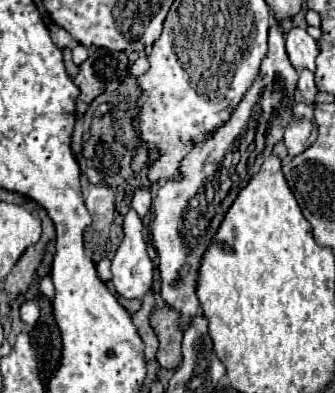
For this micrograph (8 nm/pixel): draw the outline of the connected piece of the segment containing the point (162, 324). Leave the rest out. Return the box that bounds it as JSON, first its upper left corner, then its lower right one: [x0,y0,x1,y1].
[150,305,182,369]

